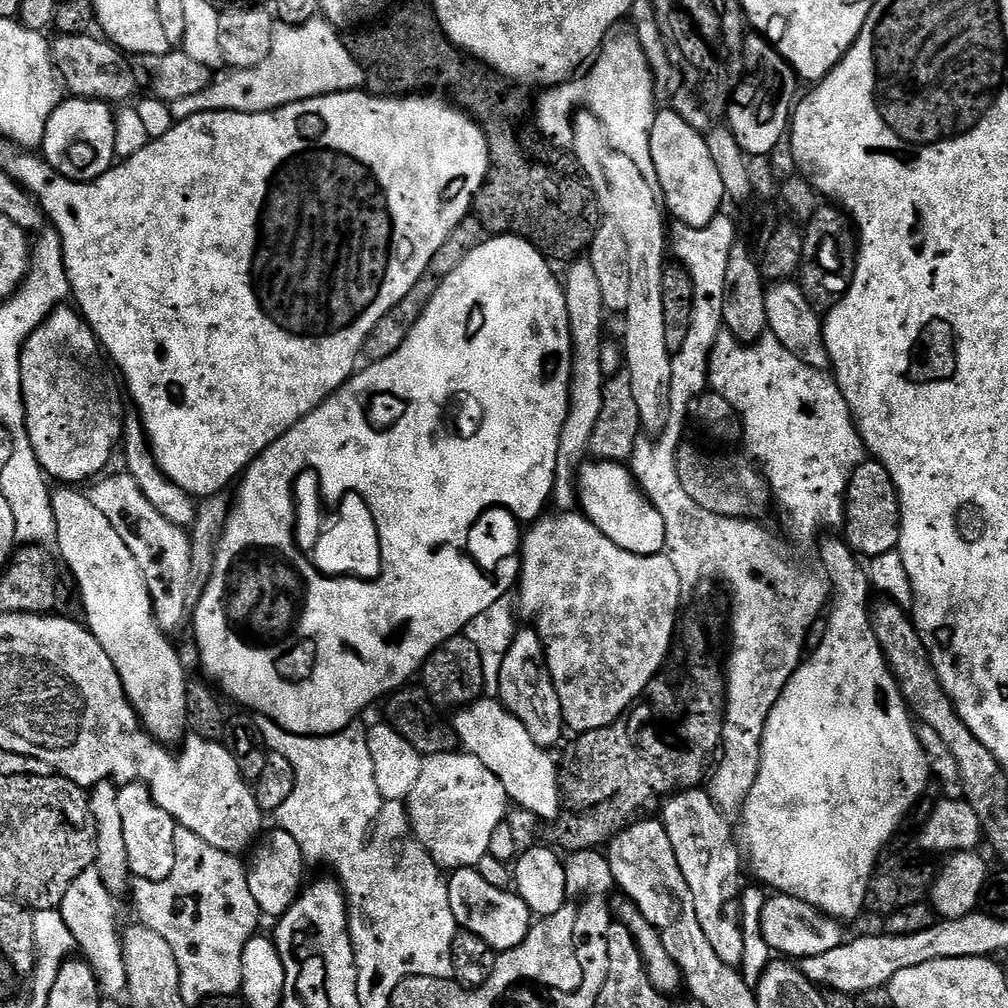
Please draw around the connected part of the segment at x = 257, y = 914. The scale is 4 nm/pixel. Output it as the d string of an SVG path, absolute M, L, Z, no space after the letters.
M177 827L174 834L174 870L170 870L170 878L166 878L162 882L150 882L149 880L133 879L130 884L130 893L132 892L132 904L136 907L135 919L143 924L145 928L149 928L166 940L170 945L170 950L174 950L174 958L178 964L178 974L180 975L180 989L182 990L182 998L189 1006L198 1006L204 1000L209 1000L212 996L234 996L239 993L242 986L242 950L246 950L246 942L250 942L250 938L257 935L256 928L262 921L262 913L258 902L254 902L254 894L250 894L248 870L242 863L241 857L236 854L226 854L222 850L218 850L214 846L210 846L206 842L202 842L202 838L198 838L198 834L194 834L190 830Z

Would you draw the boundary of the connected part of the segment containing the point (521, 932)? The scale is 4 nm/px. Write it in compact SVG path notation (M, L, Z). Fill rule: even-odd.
M475 867L457 868L447 877L450 910L463 931L485 940L493 953L499 954L518 946L531 930L534 917L526 902L515 891L490 886Z

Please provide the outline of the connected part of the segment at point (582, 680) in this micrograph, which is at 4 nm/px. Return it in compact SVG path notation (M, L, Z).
M560 510L557 516L541 515L540 519L531 525L529 532L522 536L520 550L520 578L518 581L518 608L521 613L533 616L534 627L544 644L544 662L550 678L554 682L554 690L558 690L558 698L562 702L562 714L565 725L573 728L573 733L579 734L605 728L620 716L624 715L648 689L648 683L661 675L660 667L668 656L668 651L673 651L674 637L678 632L678 617L680 612L680 591L682 585L678 578L678 570L674 570L674 562L666 554L659 556L643 556L630 554L630 550L622 550L622 546L614 546L598 526L589 522L587 516L576 510Z

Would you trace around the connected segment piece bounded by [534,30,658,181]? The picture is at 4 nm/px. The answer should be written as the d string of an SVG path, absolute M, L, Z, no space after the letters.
M613 30L608 33L608 37L600 45L600 50L591 61L587 71L577 75L566 84L557 84L556 87L543 89L539 93L541 95L540 101L537 104L535 101L534 104L536 128L554 147L568 150L572 147L572 118L574 113L579 108L593 112L598 118L598 122L602 122L606 138L612 143L614 150L626 154L626 158L630 158L630 162L634 162L634 166L638 166L638 170L642 172L645 178L655 181L656 172L654 159L651 158L650 140L651 127L654 126L658 111L656 80L652 77L652 64L648 61L649 53L640 45L640 40L636 37L635 31L620 31Z

